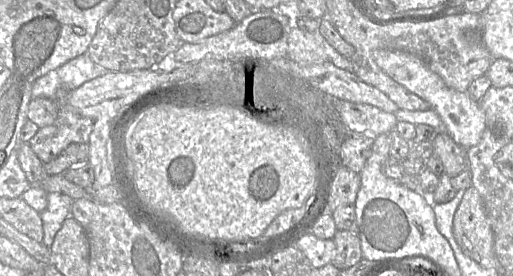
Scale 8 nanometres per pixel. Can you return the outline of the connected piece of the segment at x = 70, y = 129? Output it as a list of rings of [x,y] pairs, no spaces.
[[[59,89],[54,100],[57,118],[52,125],[39,128],[28,142],[33,152],[43,162],[48,163],[72,143],[89,143],[94,121],[82,116],[69,104],[69,93]]]

